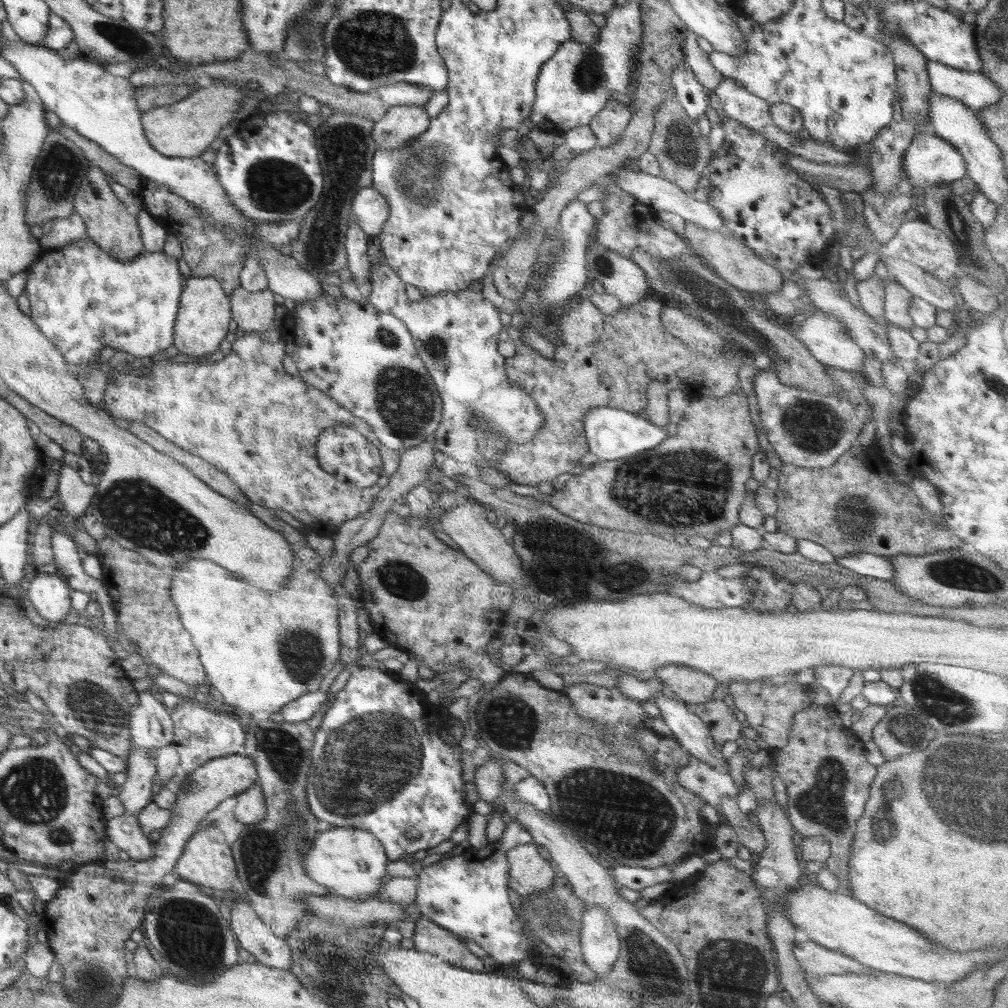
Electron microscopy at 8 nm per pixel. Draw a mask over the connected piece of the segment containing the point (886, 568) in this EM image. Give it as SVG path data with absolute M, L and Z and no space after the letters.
M861 553L848 557L837 558L836 564L861 574L863 578L889 580L894 576L894 566L890 558L869 553Z

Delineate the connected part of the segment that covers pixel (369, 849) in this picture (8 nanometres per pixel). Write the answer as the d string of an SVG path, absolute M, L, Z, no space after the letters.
M334 828L328 832L320 832L320 836L316 836L312 848L308 850L306 858L304 858L304 871L310 875L312 881L328 887L328 893L362 901L374 898L376 891L380 887L384 887L382 878L386 875L386 867L389 860L385 853L382 843L370 831L359 828Z

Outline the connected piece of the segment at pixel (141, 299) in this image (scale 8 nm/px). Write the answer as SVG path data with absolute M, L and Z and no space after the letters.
M87 236L56 249L42 250L24 271L27 275L24 291L30 301L30 317L44 336L60 349L68 364L88 364L106 346L126 351L130 358L149 356L156 359L174 344L174 323L183 291L177 258L164 252L144 252L136 259L119 260Z

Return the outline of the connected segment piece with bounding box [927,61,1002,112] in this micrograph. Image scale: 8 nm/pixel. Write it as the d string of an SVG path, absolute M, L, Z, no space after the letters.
M928 61L927 72L931 90L957 98L971 111L1000 103L1002 91L980 72L960 71L936 61Z

